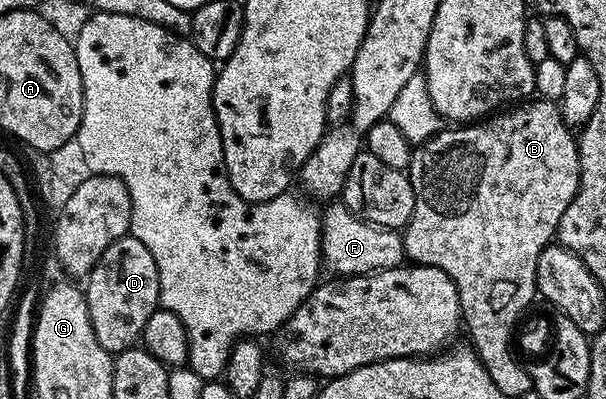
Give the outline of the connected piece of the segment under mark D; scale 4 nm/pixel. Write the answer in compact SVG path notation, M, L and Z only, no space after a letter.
M131 236L114 240L88 273L84 298L88 301L90 324L94 324L98 344L113 356L133 349L141 341L151 314L160 306L158 264L154 264L150 248Z

